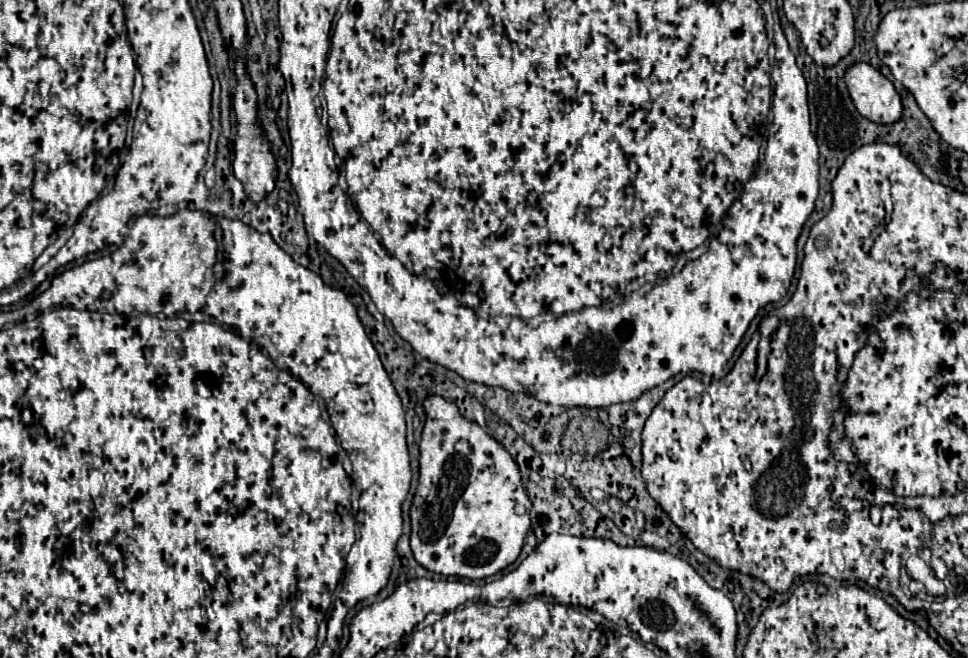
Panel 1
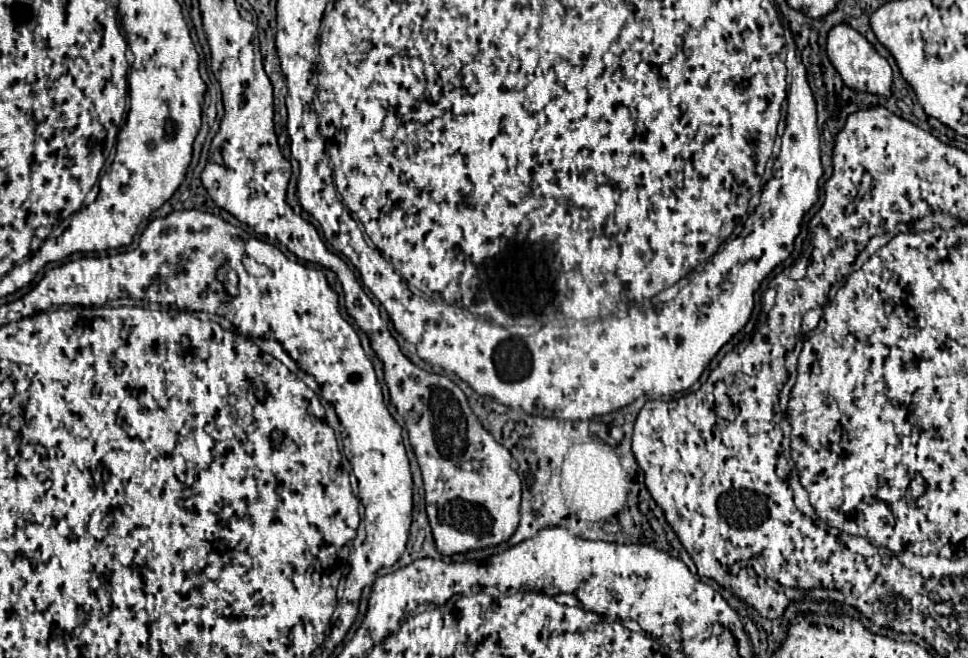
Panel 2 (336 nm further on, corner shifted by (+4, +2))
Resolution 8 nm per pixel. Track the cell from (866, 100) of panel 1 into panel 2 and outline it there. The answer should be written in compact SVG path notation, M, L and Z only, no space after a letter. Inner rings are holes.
M839 23L835 25L829 35L827 35L827 55L841 75L843 83L855 91L867 91L875 95L889 97L891 95L891 65L885 57L881 57L875 47L861 35L857 33L851 25Z

